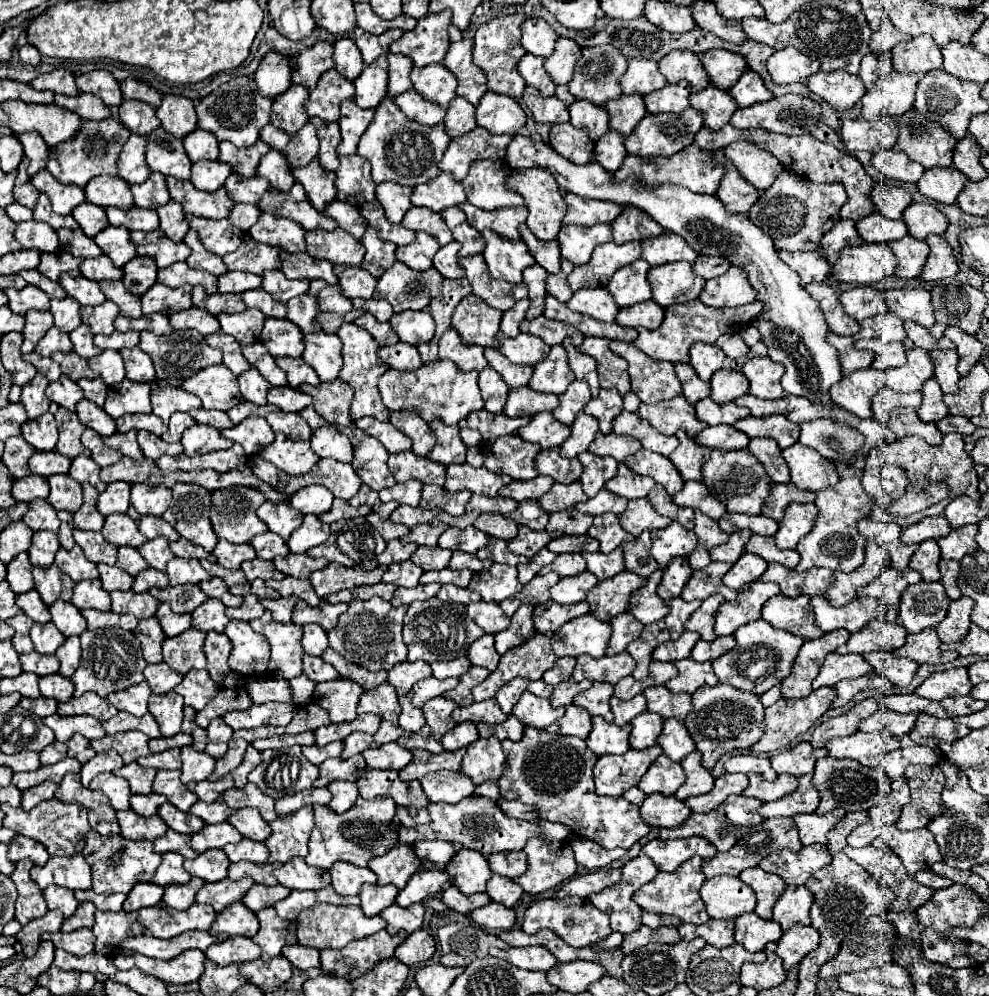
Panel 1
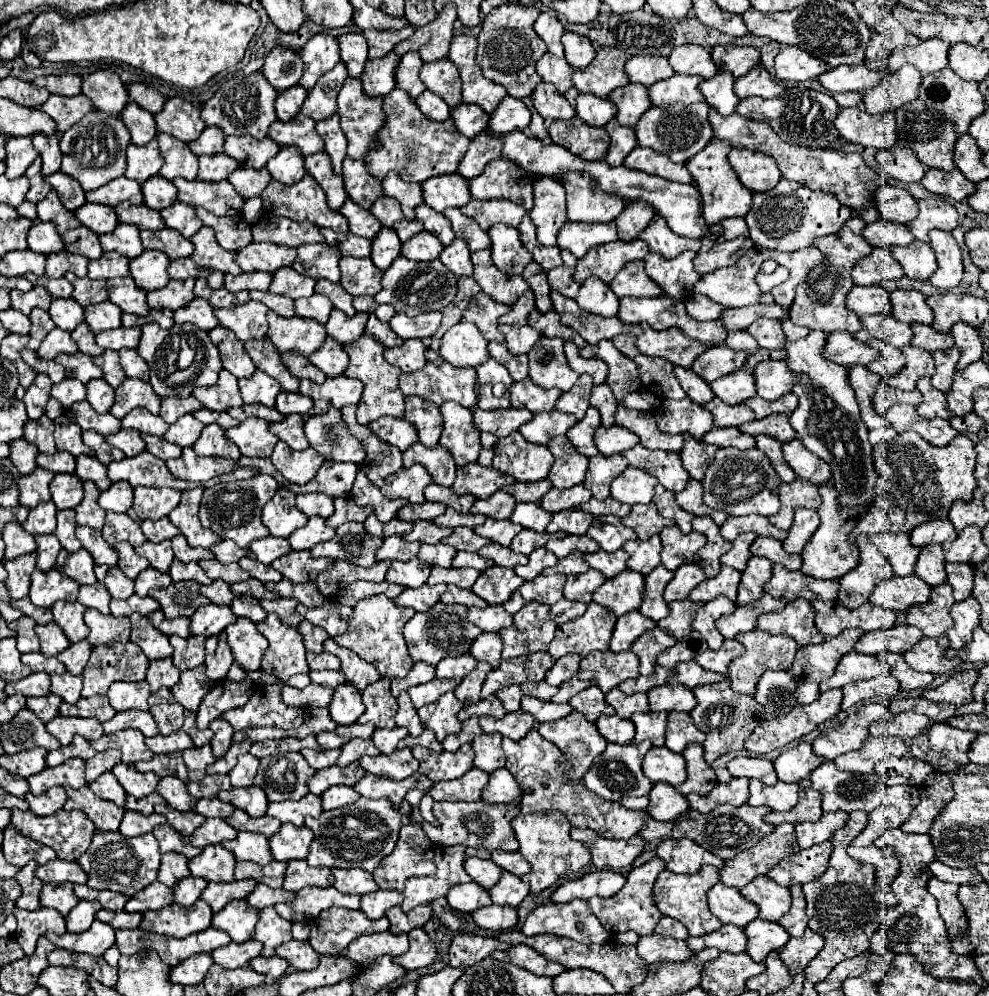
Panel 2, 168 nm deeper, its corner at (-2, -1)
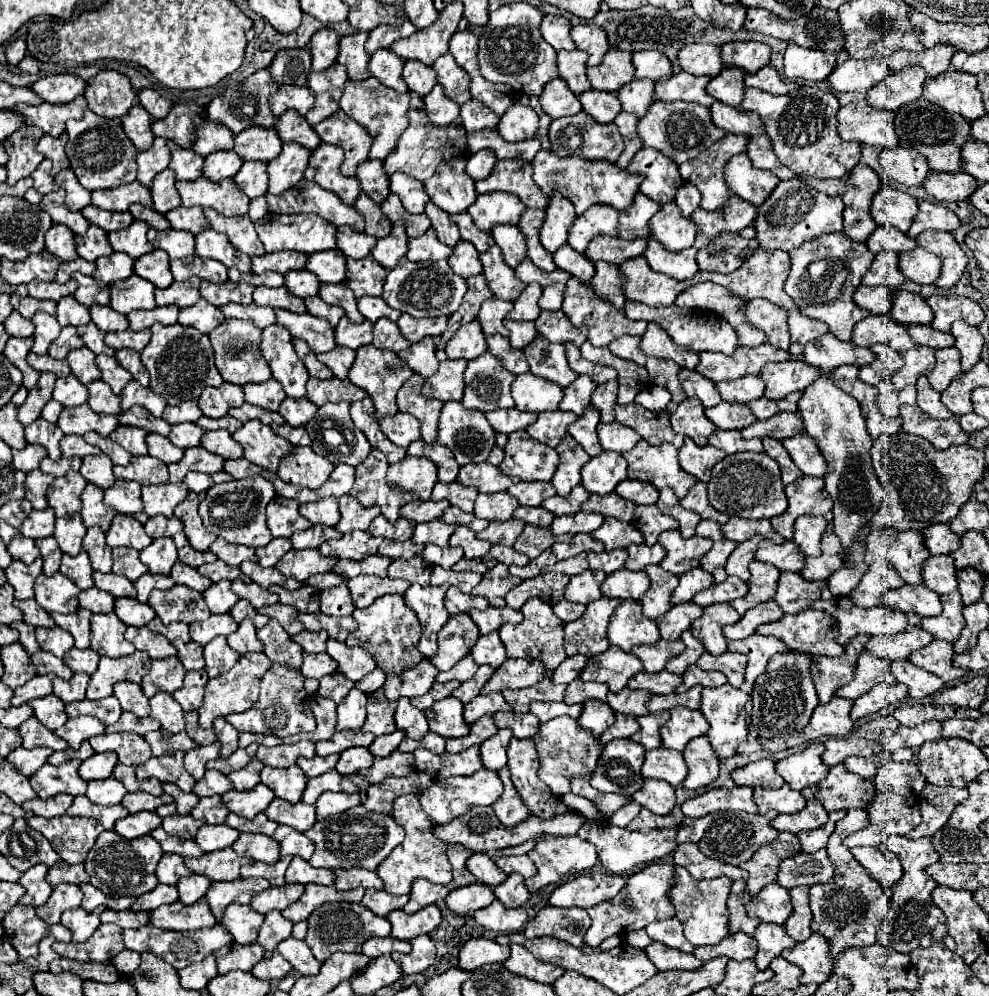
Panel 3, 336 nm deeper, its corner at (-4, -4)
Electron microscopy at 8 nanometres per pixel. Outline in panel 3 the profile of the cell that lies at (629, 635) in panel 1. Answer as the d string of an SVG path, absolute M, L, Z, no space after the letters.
M623 602L609 622L609 642L625 652L633 646L659 642L659 628L655 620L645 618L641 602Z

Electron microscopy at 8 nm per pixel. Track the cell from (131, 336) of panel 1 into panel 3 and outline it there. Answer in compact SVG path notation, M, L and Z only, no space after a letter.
M123 330L123 332L107 332L105 334L105 344L119 350L119 348L133 348L137 352L141 352L151 338L151 330Z

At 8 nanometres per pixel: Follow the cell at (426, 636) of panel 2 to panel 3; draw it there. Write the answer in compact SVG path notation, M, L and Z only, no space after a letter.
M455 614L439 632L439 650L437 656L431 658L437 670L453 668L465 654L471 652L471 646L477 642L479 630L469 614Z

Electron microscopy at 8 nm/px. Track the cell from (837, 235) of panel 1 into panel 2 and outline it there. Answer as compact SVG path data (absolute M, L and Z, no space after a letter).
M853 215L839 233L835 235L827 235L827 237L817 237L815 239L815 247L819 251L825 253L827 261L823 267L813 269L809 279L805 283L801 283L797 287L797 295L793 299L793 305L789 309L789 317L795 325L807 327L807 329L821 329L825 333L833 333L833 331L847 331L851 335L855 335L857 331L861 331L861 321L855 313L851 313L845 307L845 297L853 287L853 279L851 279L851 271L855 267L855 263L871 253L869 243L861 237L861 231L867 223L863 223L863 219L859 219L857 215Z

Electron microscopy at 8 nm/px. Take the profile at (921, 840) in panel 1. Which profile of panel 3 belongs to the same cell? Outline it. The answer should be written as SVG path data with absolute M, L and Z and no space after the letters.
M889 836L885 840L885 848L897 854L903 866L903 876L897 880L897 884L891 888L891 916L883 920L879 938L883 944L895 948L897 952L909 954L919 946L919 938L925 932L931 932L937 924L945 922L945 914L941 914L941 908L937 908L931 900L931 892L937 888L937 882L925 872L929 864L939 862L939 854L931 844L931 838L919 838L909 840L905 836Z

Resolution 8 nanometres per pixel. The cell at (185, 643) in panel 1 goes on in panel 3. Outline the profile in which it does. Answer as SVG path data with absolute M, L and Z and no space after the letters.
M175 640L173 646L179 650L179 660L183 662L185 670L201 670L205 668L205 660L203 660L203 646L199 646L197 642L181 642Z

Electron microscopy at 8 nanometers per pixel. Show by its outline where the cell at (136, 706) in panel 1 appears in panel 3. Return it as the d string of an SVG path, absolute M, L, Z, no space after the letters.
M117 682L115 696L121 702L121 708L133 712L137 716L149 716L149 698L141 692L139 684L133 682Z

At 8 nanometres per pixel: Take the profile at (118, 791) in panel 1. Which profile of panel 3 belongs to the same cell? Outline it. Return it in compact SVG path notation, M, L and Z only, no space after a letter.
M113 776L107 780L93 780L87 786L87 798L93 804L101 804L101 806L119 804L125 794L127 794L125 786L119 780L115 780Z

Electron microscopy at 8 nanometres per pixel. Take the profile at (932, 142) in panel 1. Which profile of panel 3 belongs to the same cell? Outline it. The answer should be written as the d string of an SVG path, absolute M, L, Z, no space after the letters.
M925 98L899 108L895 116L895 130L901 148L911 148L923 154L933 172L959 172L961 170L961 146L969 138L969 122L959 114L949 114L939 106L933 106Z

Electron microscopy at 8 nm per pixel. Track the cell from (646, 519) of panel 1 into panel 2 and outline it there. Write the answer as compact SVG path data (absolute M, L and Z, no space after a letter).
M647 503L647 505L633 505L629 515L623 517L623 525L633 529L637 537L643 541L649 539L651 535L657 535L663 527L675 525L675 521L661 517L655 509L655 503Z

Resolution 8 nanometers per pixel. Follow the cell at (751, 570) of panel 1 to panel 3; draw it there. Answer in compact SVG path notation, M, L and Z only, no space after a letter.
M753 560L751 566L751 578L749 578L749 594L741 600L733 600L731 606L743 616L749 608L765 602L765 600L771 600L773 594L777 592L777 580L779 580L779 570L773 566L773 564L767 564L767 562L759 562L759 560Z

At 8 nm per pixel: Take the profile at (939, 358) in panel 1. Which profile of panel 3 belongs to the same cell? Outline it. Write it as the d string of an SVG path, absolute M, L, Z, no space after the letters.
M955 346L951 348L941 348L941 350L935 350L935 358L937 358L937 364L935 368L927 374L931 386L937 390L937 392L943 392L951 380L961 374L961 366L959 366L959 350Z

